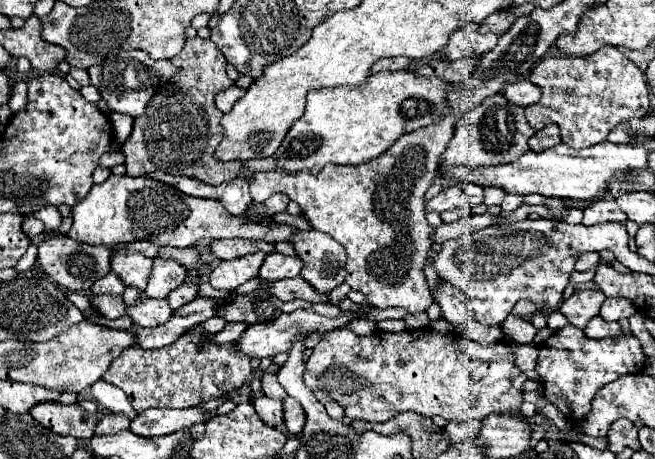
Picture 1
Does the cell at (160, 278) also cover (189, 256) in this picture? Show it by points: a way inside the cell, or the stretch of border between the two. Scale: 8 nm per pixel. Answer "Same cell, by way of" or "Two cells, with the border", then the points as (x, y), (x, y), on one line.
Two cells, with the border (156, 258), (160, 258), (163, 260), (171, 259), (174, 261), (178, 261), (178, 263), (182, 264), (183, 268), (185, 268), (186, 271), (188, 271)

